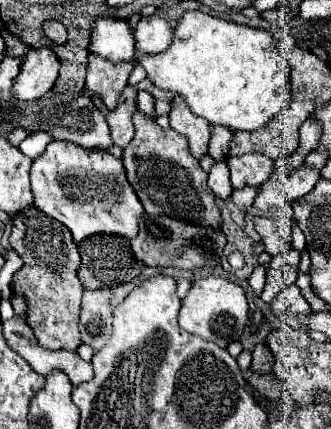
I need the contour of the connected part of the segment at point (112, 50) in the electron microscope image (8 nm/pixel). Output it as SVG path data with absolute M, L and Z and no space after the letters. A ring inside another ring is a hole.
M102 16L94 20L92 26L92 40L90 40L90 54L102 56L110 62L124 62L132 60L134 38L128 20Z

